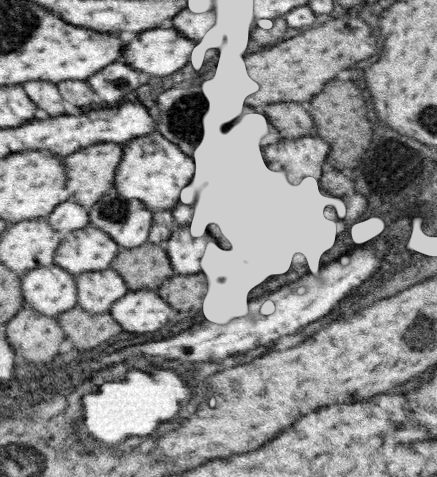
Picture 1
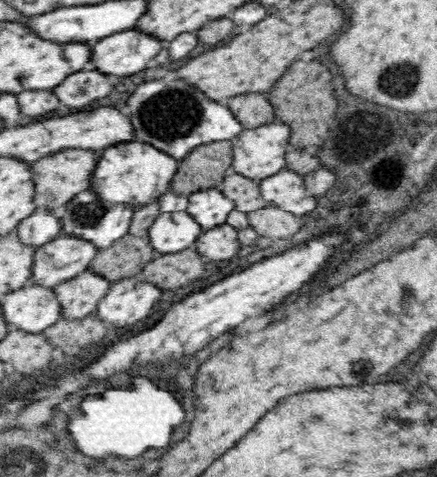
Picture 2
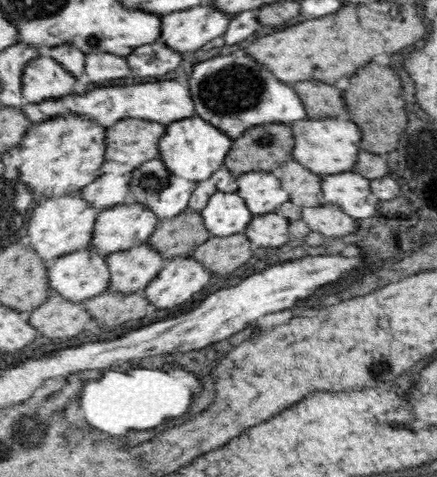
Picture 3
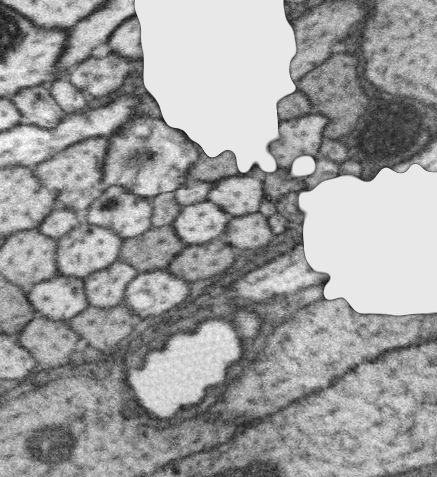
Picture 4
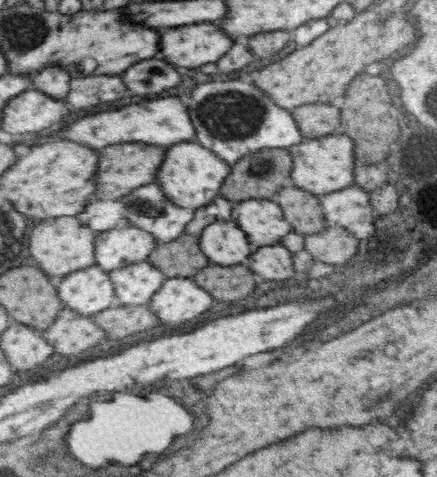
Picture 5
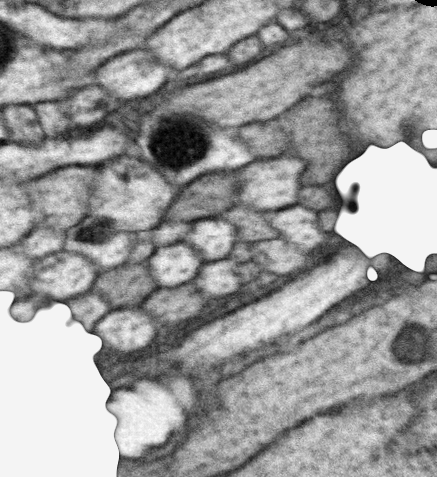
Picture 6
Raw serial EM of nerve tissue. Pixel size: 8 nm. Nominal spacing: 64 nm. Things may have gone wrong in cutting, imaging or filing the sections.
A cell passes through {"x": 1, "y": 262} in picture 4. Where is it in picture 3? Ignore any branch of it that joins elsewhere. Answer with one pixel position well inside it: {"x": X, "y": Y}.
{"x": 60, "y": 225}

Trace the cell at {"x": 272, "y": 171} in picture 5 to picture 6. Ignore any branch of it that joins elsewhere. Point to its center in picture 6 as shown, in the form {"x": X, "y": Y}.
{"x": 213, "y": 194}

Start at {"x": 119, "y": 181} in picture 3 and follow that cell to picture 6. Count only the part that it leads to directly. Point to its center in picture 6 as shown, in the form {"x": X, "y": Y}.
{"x": 42, "y": 242}

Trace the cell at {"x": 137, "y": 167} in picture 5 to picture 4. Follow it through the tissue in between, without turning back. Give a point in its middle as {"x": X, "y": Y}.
{"x": 78, "y": 172}

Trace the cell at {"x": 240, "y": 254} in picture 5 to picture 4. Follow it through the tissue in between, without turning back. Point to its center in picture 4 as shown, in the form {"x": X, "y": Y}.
{"x": 200, "y": 224}

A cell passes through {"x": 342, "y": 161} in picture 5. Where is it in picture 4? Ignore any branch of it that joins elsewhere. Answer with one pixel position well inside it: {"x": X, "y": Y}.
{"x": 294, "y": 143}

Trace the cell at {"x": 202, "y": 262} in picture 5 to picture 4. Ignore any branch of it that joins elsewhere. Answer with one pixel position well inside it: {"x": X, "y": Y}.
{"x": 155, "y": 251}

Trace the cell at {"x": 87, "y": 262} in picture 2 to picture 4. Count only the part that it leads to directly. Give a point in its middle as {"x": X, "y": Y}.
{"x": 85, "y": 250}

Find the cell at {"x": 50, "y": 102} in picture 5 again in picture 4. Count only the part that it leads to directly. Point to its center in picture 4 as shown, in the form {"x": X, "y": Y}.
{"x": 1, "y": 115}

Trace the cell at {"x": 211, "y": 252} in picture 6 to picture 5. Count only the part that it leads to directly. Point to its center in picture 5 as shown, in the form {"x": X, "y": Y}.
{"x": 263, "y": 221}

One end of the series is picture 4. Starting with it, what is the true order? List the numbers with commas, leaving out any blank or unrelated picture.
4, 6, 1, 2, 3, 5

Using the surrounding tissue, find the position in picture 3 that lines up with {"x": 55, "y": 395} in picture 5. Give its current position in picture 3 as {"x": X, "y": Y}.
{"x": 46, "y": 371}

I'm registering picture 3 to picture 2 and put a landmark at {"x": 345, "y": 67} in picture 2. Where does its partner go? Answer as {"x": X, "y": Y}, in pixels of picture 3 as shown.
{"x": 412, "y": 82}

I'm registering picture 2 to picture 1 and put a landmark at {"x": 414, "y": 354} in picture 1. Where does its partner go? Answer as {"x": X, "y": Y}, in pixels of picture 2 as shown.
{"x": 411, "y": 325}

